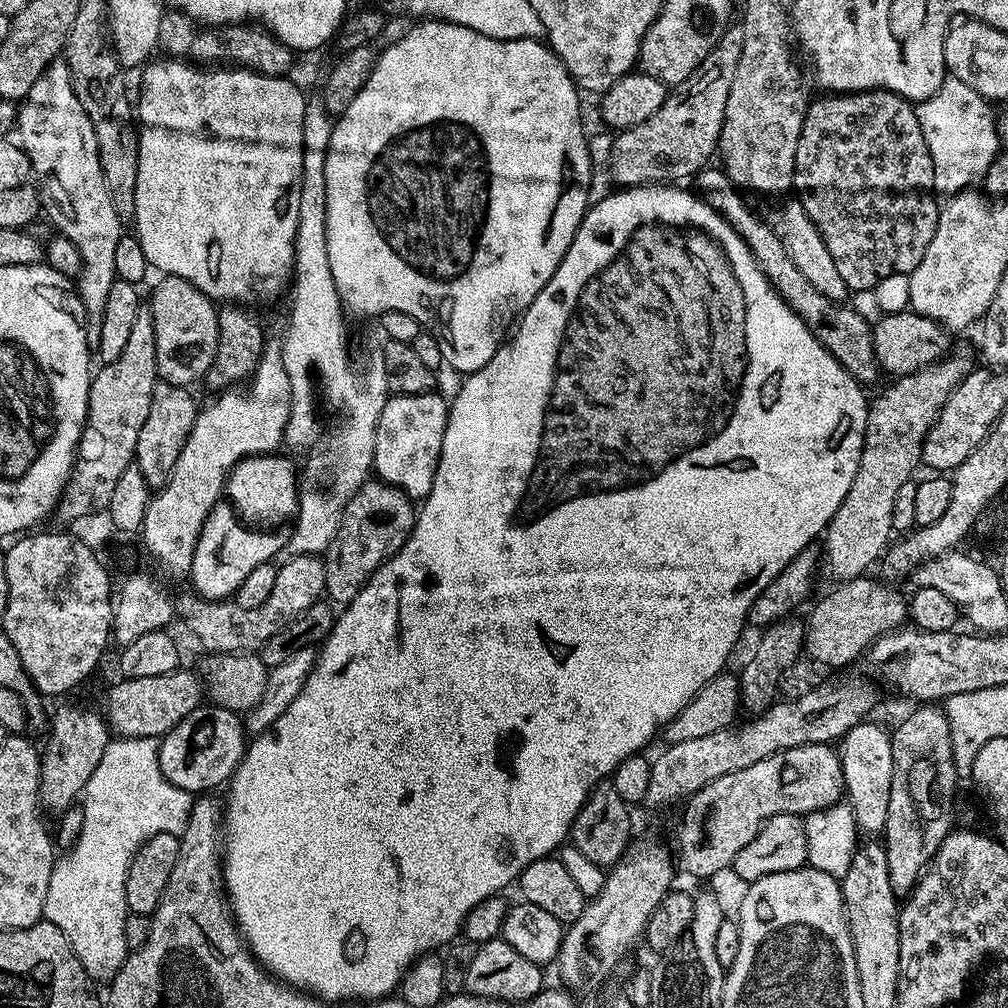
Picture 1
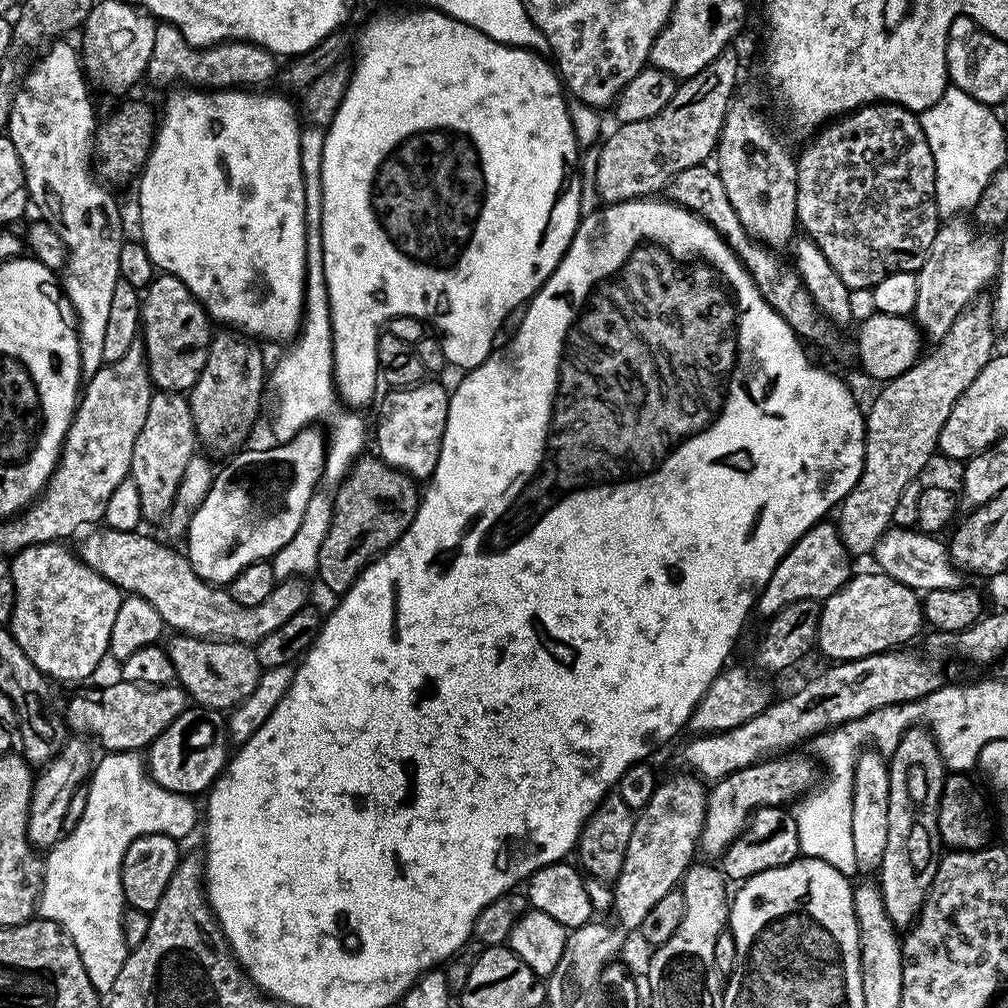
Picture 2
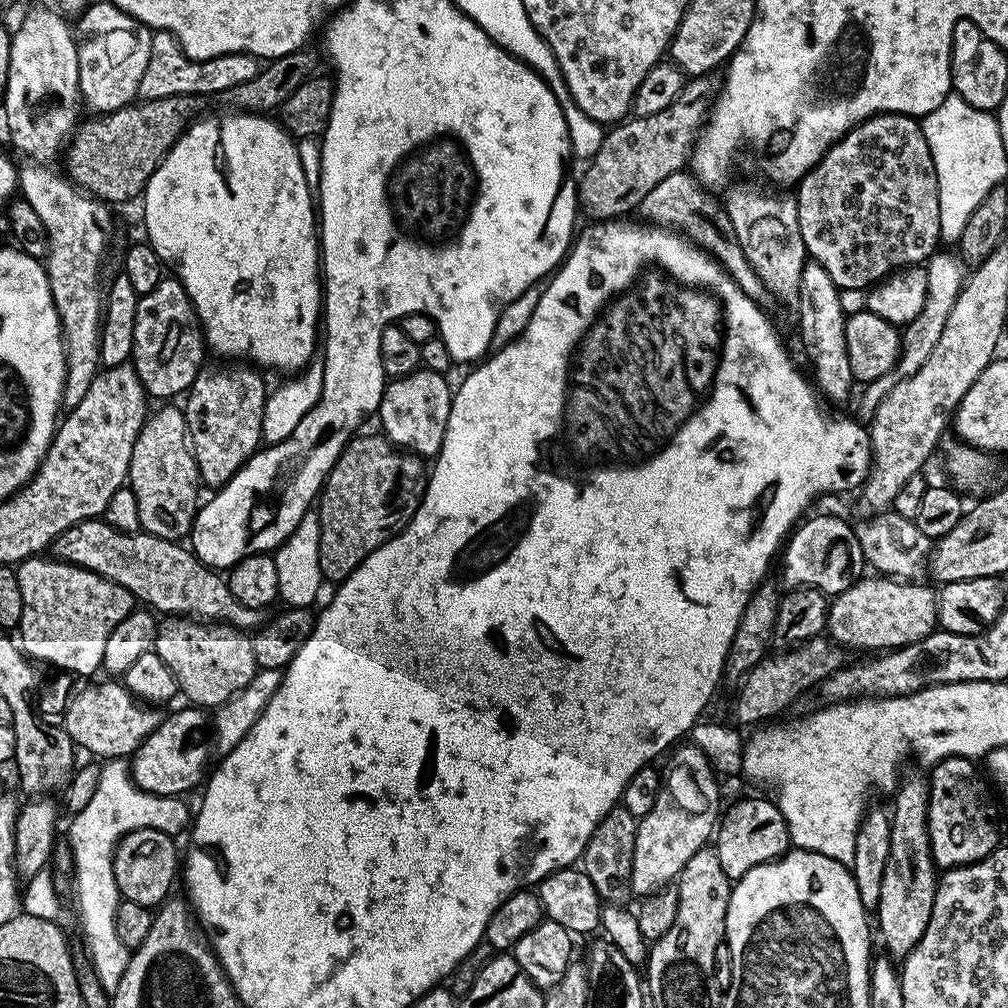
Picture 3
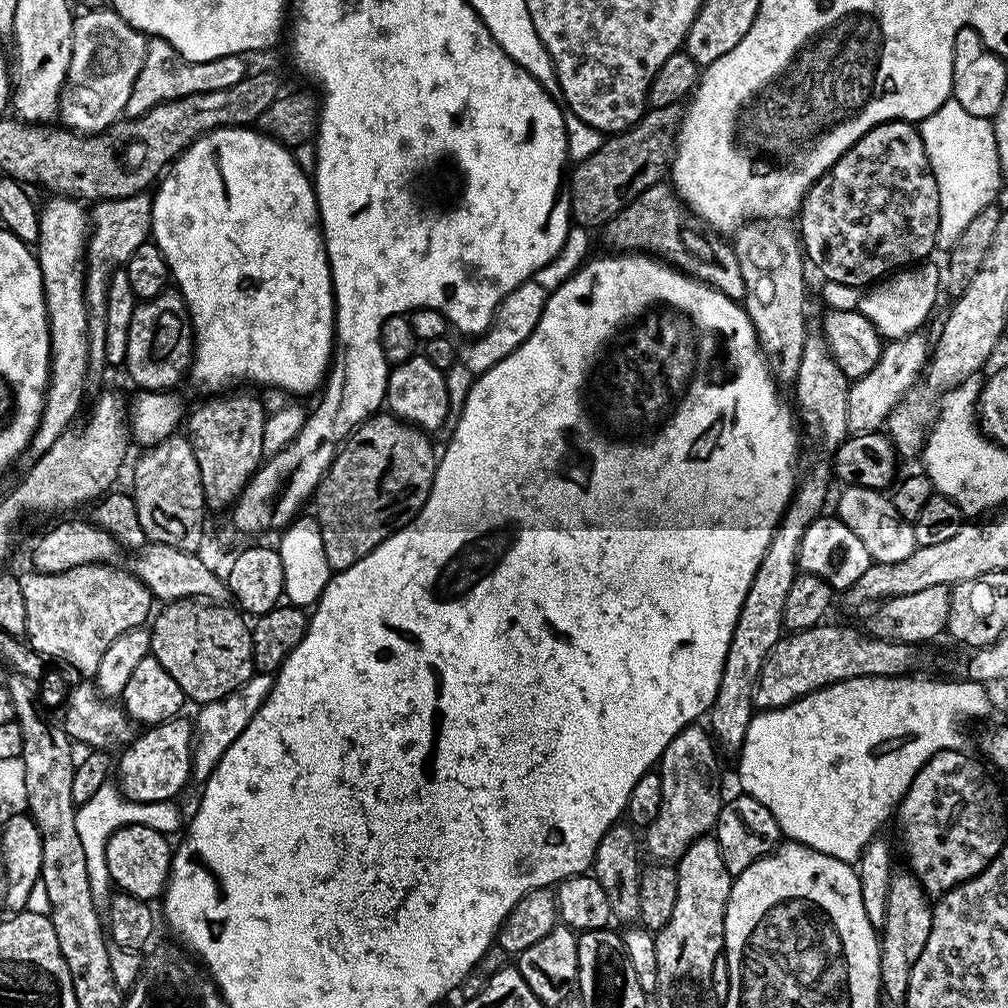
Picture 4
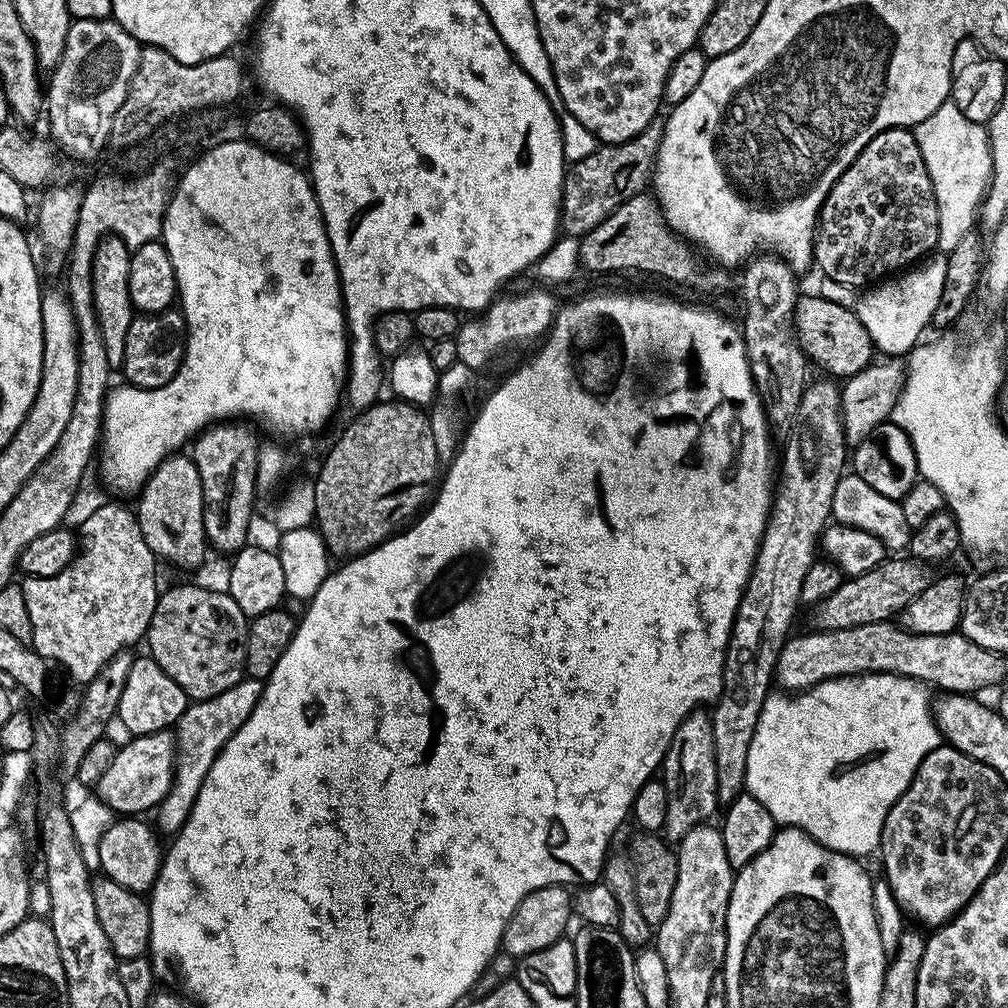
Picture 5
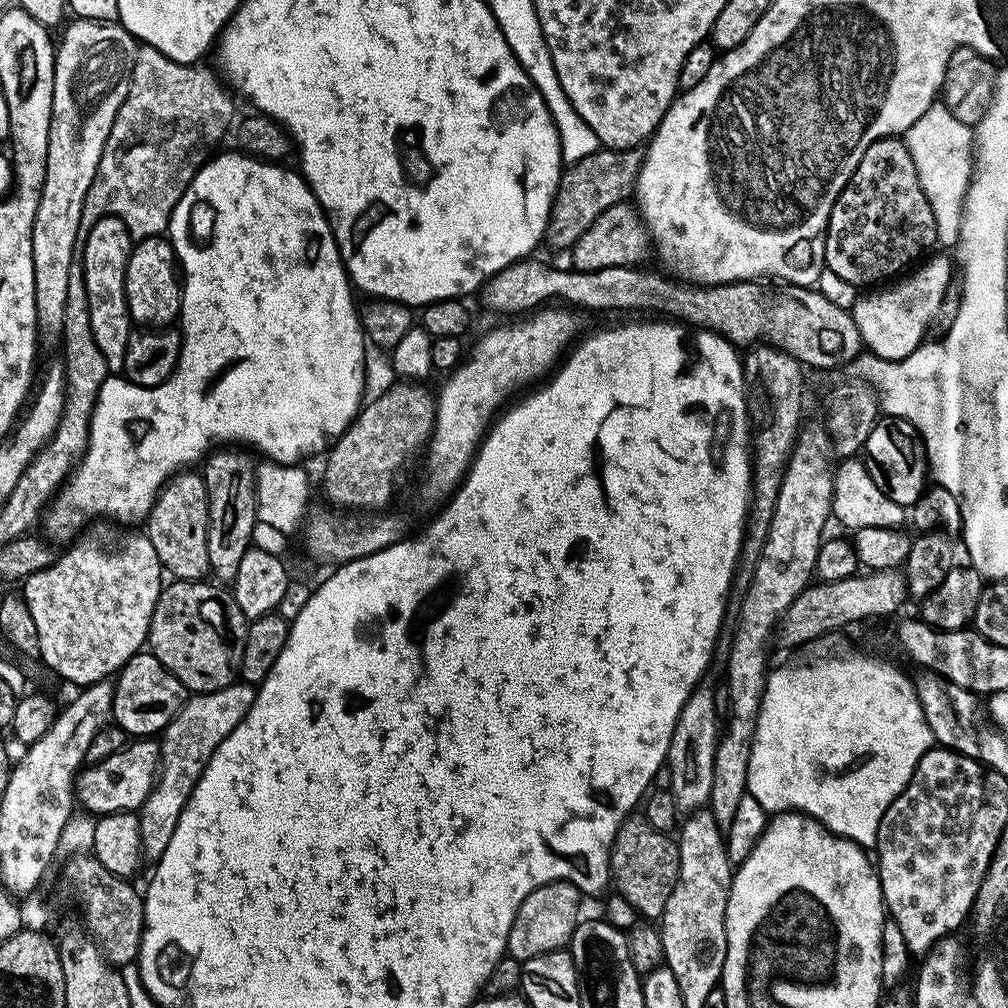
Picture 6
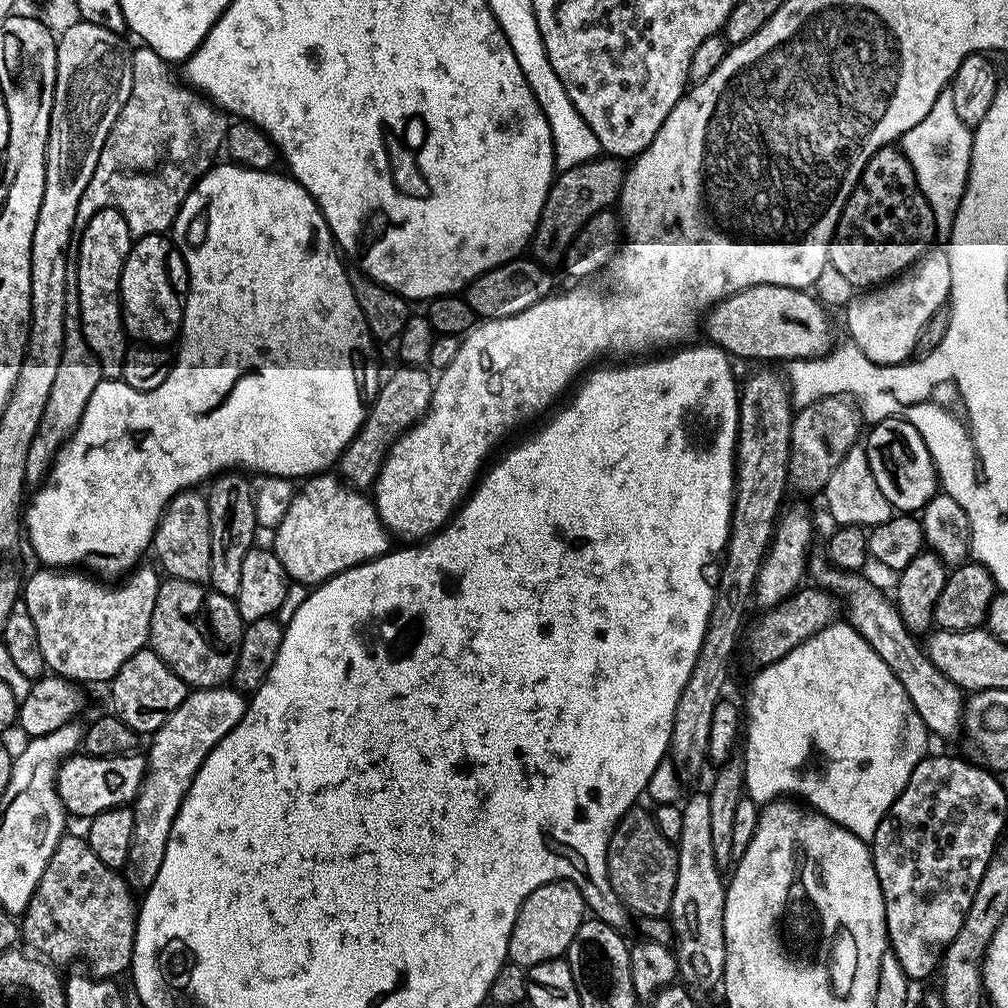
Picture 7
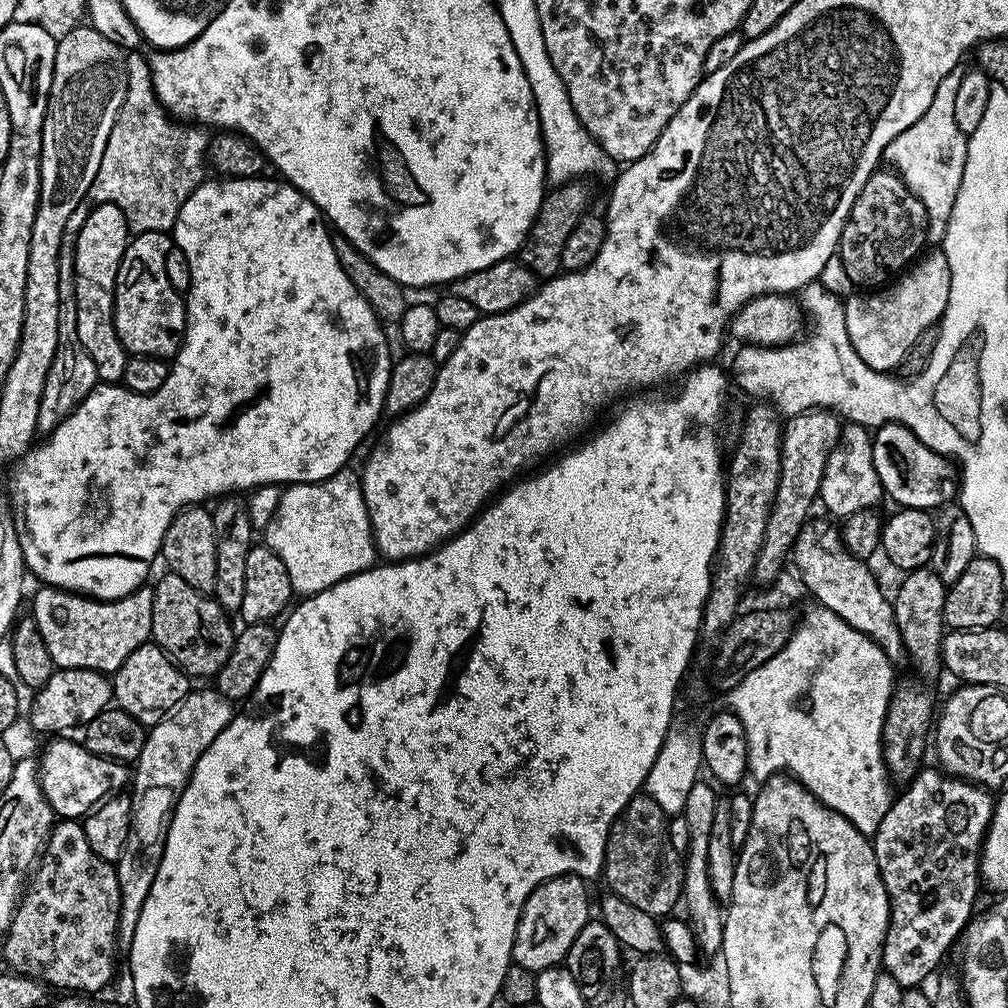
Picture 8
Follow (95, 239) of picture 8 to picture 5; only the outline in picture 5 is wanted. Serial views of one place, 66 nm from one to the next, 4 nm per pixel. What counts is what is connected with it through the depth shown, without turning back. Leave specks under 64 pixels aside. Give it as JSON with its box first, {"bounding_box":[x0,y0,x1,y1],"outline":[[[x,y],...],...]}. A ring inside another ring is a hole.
{"bounding_box":[92,236,134,370],"outline":[[[106,236],[96,248],[92,259],[92,293],[94,294],[94,308],[98,310],[98,330],[102,330],[102,342],[106,346],[106,359],[113,370],[123,369],[126,354],[126,334],[130,331],[130,322],[134,315],[132,299],[130,298],[130,250],[119,236]]]}

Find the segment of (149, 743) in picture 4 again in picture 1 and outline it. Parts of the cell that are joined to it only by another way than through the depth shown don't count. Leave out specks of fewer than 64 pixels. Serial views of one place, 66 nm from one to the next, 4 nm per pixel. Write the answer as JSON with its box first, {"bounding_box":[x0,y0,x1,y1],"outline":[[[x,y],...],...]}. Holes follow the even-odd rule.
{"bounding_box":[158,706,246,794],"outline":[[[201,706],[161,736],[159,745],[158,762],[166,779],[191,794],[208,794],[219,784],[220,787],[227,785],[236,773],[244,757],[246,729],[237,713],[215,706]]]}

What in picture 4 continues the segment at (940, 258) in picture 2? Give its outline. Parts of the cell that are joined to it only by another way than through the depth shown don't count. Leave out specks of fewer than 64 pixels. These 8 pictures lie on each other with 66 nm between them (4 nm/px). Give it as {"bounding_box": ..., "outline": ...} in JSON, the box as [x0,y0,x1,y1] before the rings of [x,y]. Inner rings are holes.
{"bounding_box":[849,331,930,433],"outline":[[[923,331],[911,332],[901,340],[887,341],[878,366],[874,366],[870,374],[851,381],[849,433],[880,432],[887,425],[888,415],[896,409],[898,401],[917,387],[930,359],[930,340],[924,335]]]}

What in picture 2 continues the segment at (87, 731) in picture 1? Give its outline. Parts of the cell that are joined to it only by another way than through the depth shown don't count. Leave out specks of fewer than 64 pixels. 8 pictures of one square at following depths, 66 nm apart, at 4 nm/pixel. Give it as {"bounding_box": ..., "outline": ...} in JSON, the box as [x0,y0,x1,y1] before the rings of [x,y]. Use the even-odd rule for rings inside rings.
{"bounding_box":[28,734,94,849],"outline":[[[80,734],[65,739],[59,754],[35,773],[28,811],[28,843],[33,849],[52,849],[64,836],[64,819],[66,810],[70,807],[70,798],[74,798],[76,789],[81,787],[93,772],[94,756],[92,758],[92,748],[87,742],[89,743]]]}

